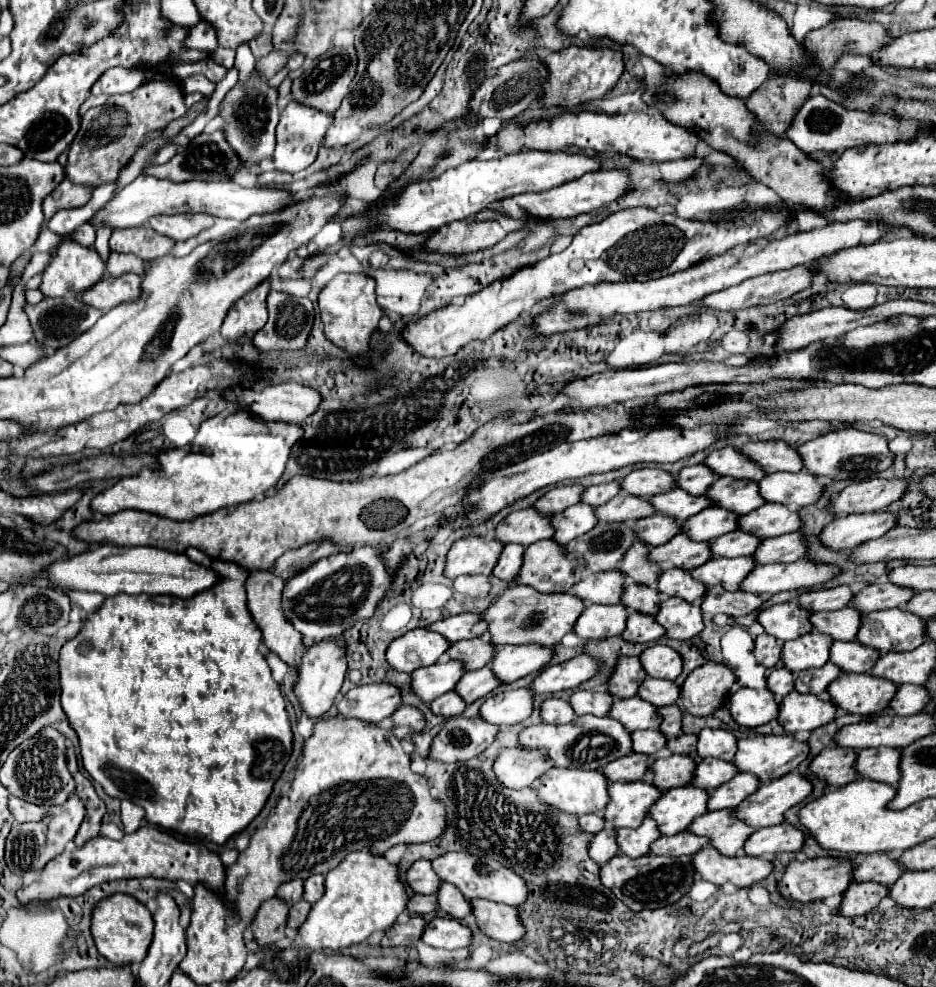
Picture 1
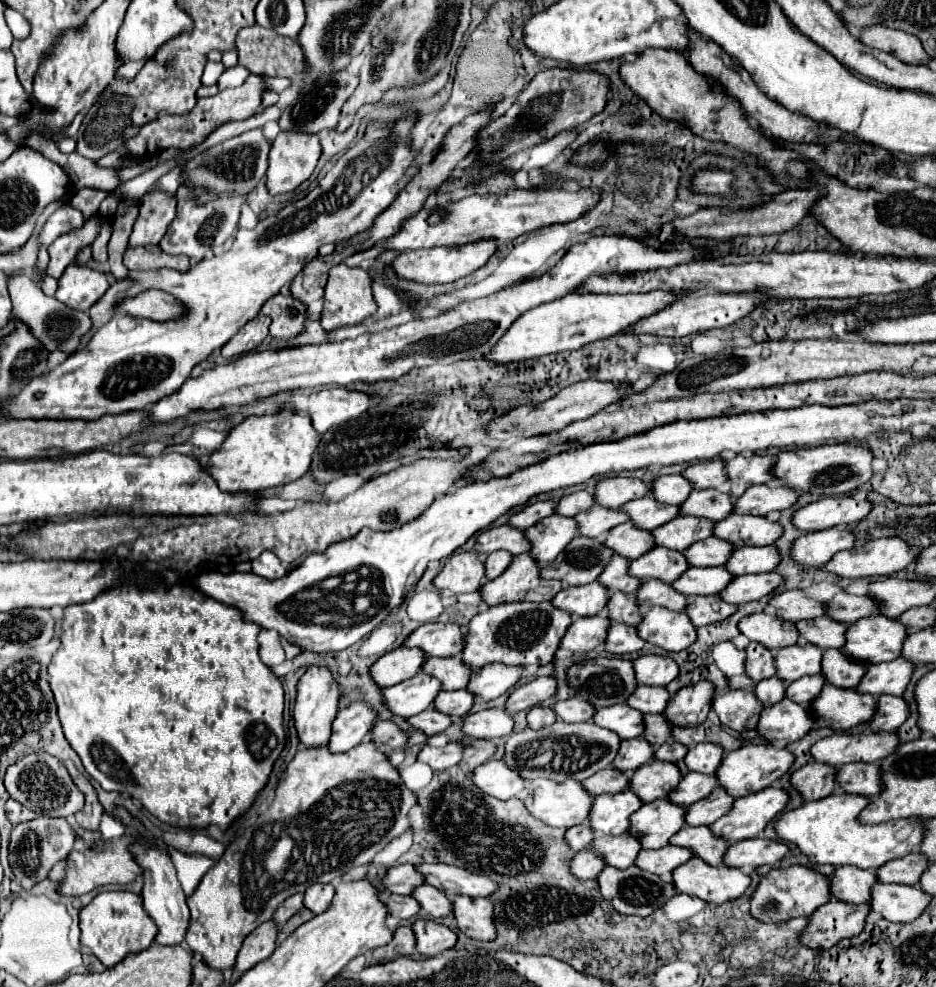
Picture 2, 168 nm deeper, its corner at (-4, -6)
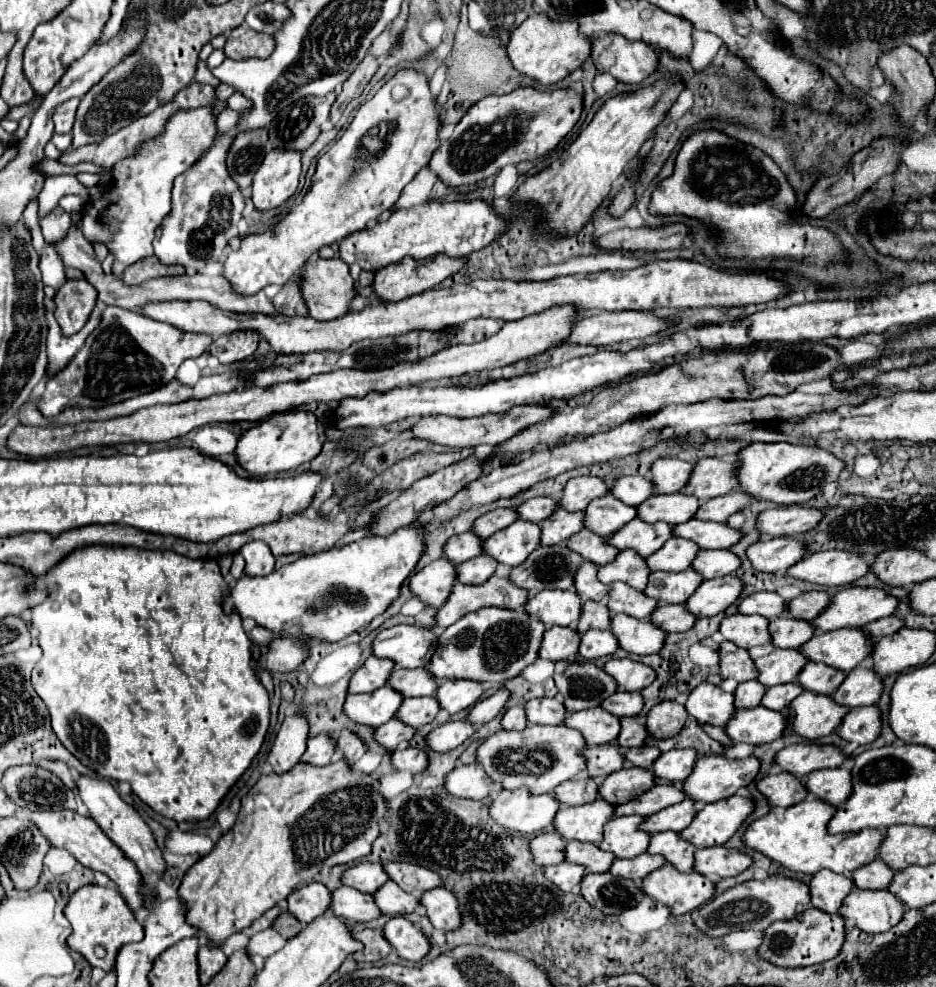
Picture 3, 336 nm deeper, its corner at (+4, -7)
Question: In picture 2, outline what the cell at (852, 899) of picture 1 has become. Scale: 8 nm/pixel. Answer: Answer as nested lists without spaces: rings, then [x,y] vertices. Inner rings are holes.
[[[830,899],[808,917],[808,925],[800,933],[798,941],[808,949],[830,949],[842,939],[856,937],[864,929],[864,919],[868,913],[870,909],[866,909],[866,903],[846,905]]]

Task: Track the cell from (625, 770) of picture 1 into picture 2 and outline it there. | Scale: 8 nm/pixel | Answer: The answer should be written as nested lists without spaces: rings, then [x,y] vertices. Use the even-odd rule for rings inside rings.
[[[608,767],[608,769],[602,769],[596,775],[584,779],[580,785],[592,797],[598,797],[600,793],[620,793],[620,791],[624,791],[626,781],[628,781],[628,775],[622,775],[622,773],[618,773],[618,769]]]

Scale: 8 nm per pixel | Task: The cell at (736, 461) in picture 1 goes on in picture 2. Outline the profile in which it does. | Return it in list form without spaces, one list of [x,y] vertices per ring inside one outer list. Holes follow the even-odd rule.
[[[710,459],[710,461],[698,461],[692,463],[682,477],[694,487],[694,489],[710,489],[720,487],[726,481],[726,473],[722,473],[722,459]]]

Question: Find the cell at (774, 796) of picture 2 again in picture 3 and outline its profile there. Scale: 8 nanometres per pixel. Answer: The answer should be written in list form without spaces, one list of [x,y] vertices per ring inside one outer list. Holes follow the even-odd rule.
[[[730,796],[728,800],[706,804],[680,836],[694,842],[696,848],[722,846],[738,832],[740,824],[746,822],[754,808],[756,804],[752,796]]]

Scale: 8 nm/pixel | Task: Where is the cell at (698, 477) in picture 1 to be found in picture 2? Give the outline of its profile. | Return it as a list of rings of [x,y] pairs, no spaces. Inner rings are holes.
[[[662,475],[652,481],[652,497],[666,505],[680,505],[690,491],[692,489],[682,475]]]

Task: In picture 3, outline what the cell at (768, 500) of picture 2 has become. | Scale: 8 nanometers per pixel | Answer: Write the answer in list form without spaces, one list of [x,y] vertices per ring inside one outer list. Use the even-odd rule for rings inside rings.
[[[736,490],[736,492],[730,492],[730,494],[702,502],[702,506],[696,512],[696,518],[712,520],[712,522],[726,522],[732,514],[744,510],[746,504],[752,500],[754,498],[750,498],[750,494]]]

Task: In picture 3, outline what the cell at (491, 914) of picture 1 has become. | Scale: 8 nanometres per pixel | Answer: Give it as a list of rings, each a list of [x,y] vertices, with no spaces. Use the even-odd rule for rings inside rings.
[[[446,888],[428,890],[422,896],[422,906],[428,910],[428,918],[434,928],[440,928],[444,932],[454,932],[458,926],[462,926],[462,916],[458,908],[458,898]]]

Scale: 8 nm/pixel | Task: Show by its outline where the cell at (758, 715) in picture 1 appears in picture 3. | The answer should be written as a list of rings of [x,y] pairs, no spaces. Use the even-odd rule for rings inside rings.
[[[704,682],[690,692],[686,700],[686,710],[700,724],[712,724],[724,728],[736,710],[734,694],[728,694],[720,686]]]

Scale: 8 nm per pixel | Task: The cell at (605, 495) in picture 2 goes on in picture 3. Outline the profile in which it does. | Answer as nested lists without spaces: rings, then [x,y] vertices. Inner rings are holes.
[[[578,476],[570,478],[564,486],[564,496],[560,498],[560,506],[576,512],[576,510],[586,510],[586,506],[594,498],[602,498],[610,492],[610,486],[596,476]]]

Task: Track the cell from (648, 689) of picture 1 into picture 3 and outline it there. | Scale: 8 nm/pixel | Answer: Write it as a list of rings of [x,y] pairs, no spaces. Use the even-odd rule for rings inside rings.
[[[620,690],[616,694],[612,694],[610,698],[606,698],[602,702],[602,708],[606,708],[608,712],[612,712],[614,716],[638,716],[644,708],[644,698],[640,692],[634,694],[626,694],[626,690]]]

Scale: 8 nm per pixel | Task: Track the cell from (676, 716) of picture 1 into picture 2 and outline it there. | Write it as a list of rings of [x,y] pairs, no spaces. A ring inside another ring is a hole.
[[[644,715],[644,739],[652,747],[658,747],[670,739],[670,725],[664,715]]]

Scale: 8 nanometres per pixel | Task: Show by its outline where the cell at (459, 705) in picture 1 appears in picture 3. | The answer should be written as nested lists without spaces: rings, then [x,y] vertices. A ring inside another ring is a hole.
[[[392,718],[390,722],[376,728],[376,740],[388,748],[390,752],[408,744],[416,734],[416,728],[406,726],[404,722],[398,722],[398,718]]]

